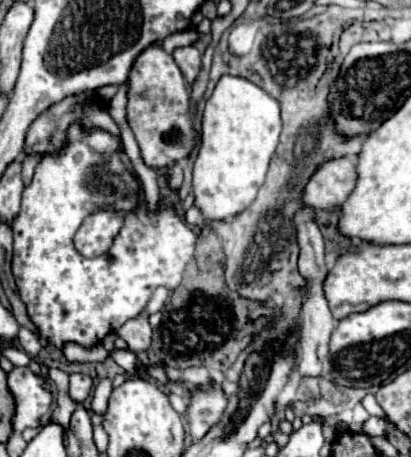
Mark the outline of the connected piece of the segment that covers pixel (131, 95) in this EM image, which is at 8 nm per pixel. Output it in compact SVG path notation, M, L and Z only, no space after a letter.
M152 43L134 61L126 85L126 119L140 145L144 163L158 169L188 157L194 149L196 131L192 129L192 117L188 113L188 87L172 55L166 53L160 43Z

